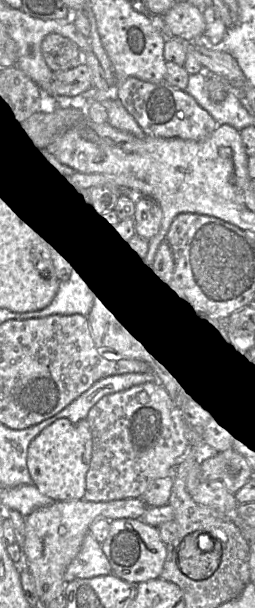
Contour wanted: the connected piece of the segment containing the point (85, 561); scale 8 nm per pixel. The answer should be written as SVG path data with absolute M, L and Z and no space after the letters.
M88 532L83 540L81 549L68 565L64 574L65 582L76 578L92 578L112 574L108 558L92 533Z

